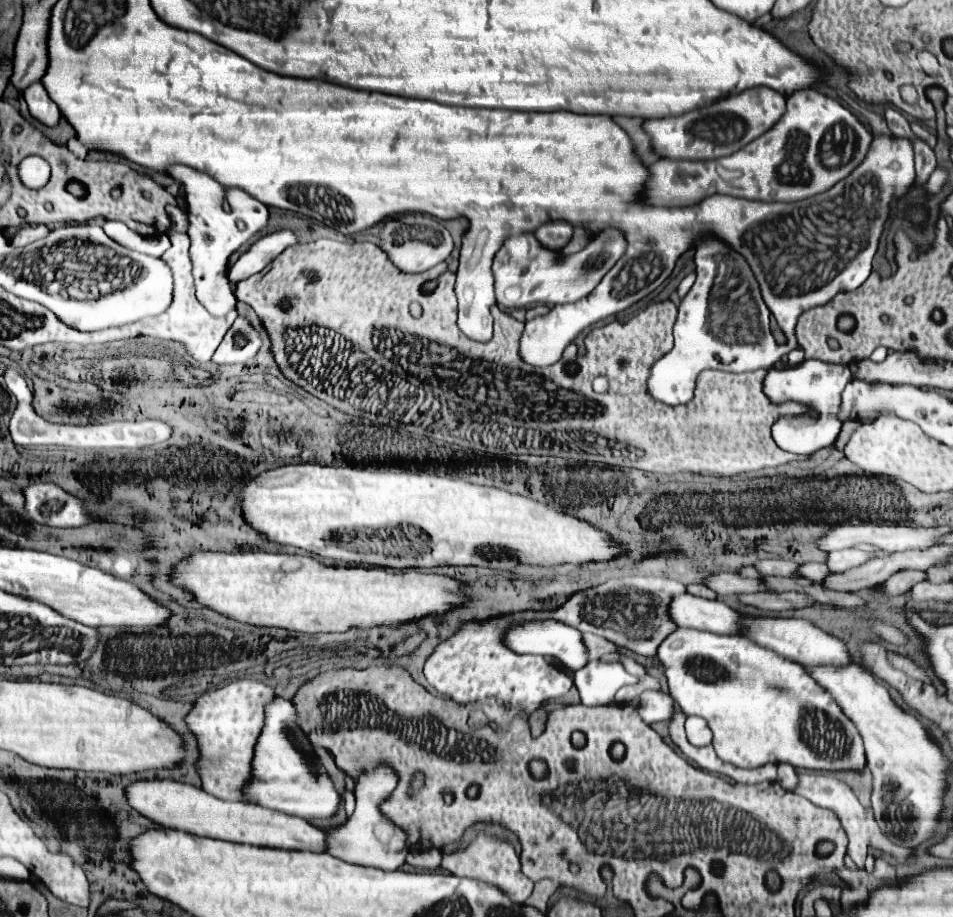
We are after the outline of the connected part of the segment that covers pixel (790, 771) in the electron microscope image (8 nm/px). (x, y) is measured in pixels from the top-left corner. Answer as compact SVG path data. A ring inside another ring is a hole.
M788 763L778 765L778 781L780 781L780 785L782 785L784 789L794 791L794 787L796 787L796 783L798 783L798 775L796 775L794 767L788 765Z

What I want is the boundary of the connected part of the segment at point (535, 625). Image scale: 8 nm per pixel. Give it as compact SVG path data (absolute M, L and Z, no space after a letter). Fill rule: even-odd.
M540 619L540 621L522 621L504 631L504 645L508 645L514 653L534 653L544 657L558 659L566 669L576 671L588 663L588 647L582 639L582 633L566 623L556 619Z

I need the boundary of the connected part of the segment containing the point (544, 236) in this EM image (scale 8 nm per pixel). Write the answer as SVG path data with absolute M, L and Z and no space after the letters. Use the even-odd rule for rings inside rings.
M564 219L546 221L546 223L542 223L542 225L534 231L536 239L538 239L544 247L548 247L548 249L552 249L552 251L560 251L560 249L570 241L572 233L574 233L572 223L568 223L568 221L564 221Z

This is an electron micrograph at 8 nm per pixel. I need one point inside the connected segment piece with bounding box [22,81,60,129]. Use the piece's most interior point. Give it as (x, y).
(41, 107)

